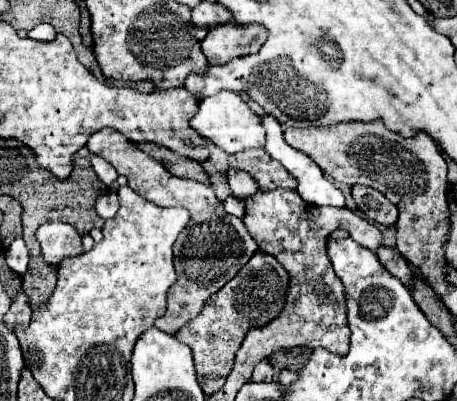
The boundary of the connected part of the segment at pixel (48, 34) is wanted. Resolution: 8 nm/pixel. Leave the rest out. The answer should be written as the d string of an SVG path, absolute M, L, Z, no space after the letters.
M40 23L28 33L28 37L36 39L36 41L52 41L56 37L56 29L52 25L48 25L48 23Z

